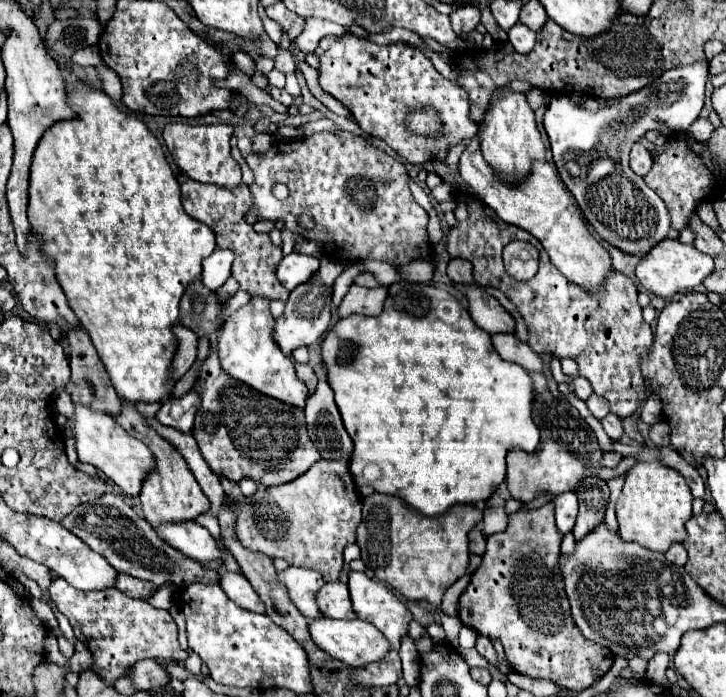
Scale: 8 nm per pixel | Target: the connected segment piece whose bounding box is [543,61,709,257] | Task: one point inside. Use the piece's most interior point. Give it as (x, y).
(590, 141)

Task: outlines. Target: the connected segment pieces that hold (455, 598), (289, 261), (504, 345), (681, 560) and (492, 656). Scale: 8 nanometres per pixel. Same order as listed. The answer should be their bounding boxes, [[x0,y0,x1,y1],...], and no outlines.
[[441,577,469,617],[275,251,319,291],[491,335,543,373],[665,545,687,565],[477,635,497,667]]

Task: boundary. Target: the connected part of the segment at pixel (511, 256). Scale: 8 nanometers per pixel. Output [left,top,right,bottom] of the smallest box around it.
[503,241,539,281]

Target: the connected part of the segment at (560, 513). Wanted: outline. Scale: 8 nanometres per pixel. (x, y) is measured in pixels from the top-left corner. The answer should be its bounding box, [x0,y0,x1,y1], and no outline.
[555,491,577,533]

